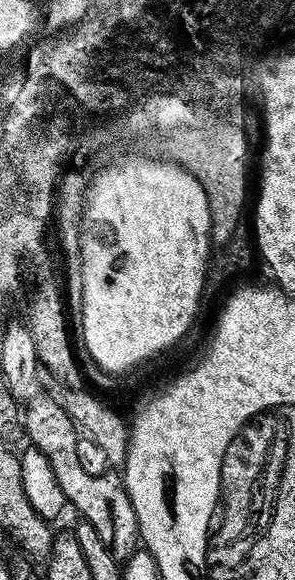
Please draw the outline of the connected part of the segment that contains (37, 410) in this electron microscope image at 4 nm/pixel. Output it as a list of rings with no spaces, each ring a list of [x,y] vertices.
[[[37,394],[28,401],[27,407],[29,409],[25,408],[23,412],[23,422],[25,420],[28,441],[49,458],[49,466],[68,505],[75,508],[82,519],[89,521],[115,560],[126,562],[139,548],[140,538],[136,511],[133,510],[122,475],[115,470],[108,471],[111,472],[109,474],[93,475],[81,465],[79,448],[75,444],[77,429],[56,397],[53,399]]]

